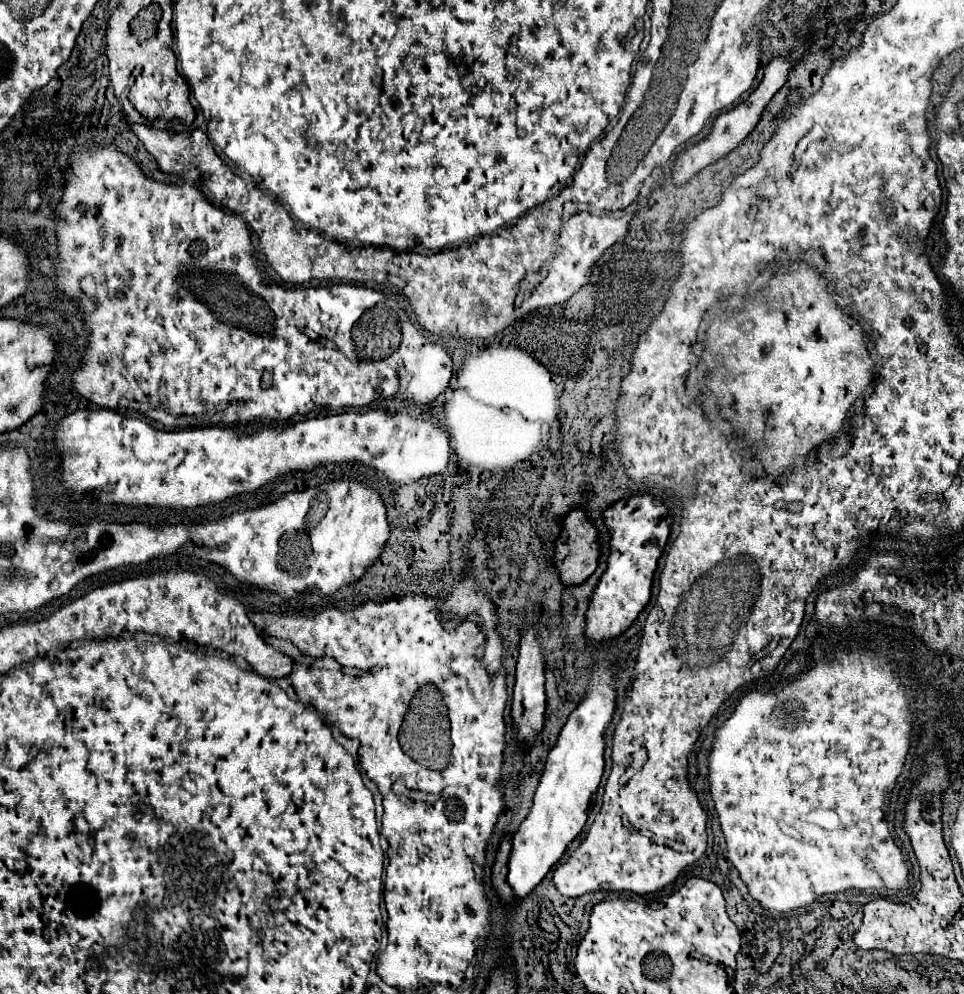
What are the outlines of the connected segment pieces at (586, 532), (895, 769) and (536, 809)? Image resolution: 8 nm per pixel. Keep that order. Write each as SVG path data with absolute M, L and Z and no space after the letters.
M572 509L562 519L562 531L560 531L558 539L556 539L556 547L554 547L554 555L552 555L552 563L556 565L556 571L560 575L560 581L564 585L568 585L568 587L570 585L584 583L594 573L594 569L598 567L598 555L600 555L598 533L596 533L594 525L590 523L588 515L582 509Z
M882 646L880 650L849 650L840 652L830 663L820 663L814 669L810 669L806 675L798 675L790 685L786 685L778 693L762 693L752 691L748 693L730 719L716 731L716 741L712 745L708 767L710 767L710 791L716 803L716 811L720 817L720 825L728 843L728 859L736 865L740 871L742 881L748 885L750 895L768 911L788 913L792 909L800 909L812 901L816 901L822 895L828 893L840 893L846 889L888 889L888 891L902 891L908 889L909 867L900 853L900 849L894 845L892 835L886 827L886 806L888 805L890 791L896 783L896 777L902 771L908 747L910 747L910 727L912 719L908 713L916 711L914 707L916 697L908 697L906 689L902 687L900 675L896 672L894 652L891 647Z
M602 655L592 673L586 699L570 713L556 745L548 753L540 785L534 793L534 805L514 833L512 857L508 863L508 883L514 887L518 899L524 899L534 891L546 873L562 859L566 847L580 835L588 819L588 807L596 797L604 771L604 731L616 707L614 673L614 657Z

